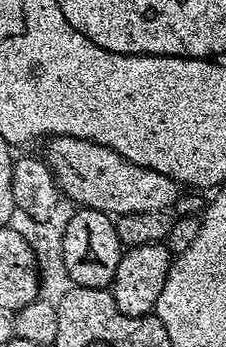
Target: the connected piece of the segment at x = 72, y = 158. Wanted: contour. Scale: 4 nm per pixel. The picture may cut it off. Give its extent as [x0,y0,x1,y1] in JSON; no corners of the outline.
[46,134,181,216]

